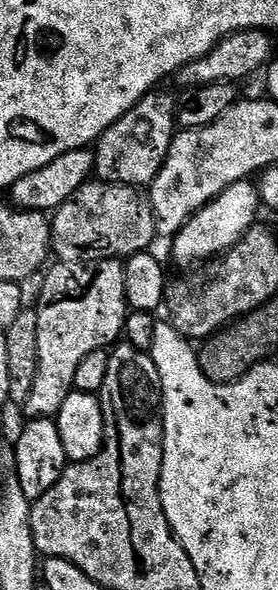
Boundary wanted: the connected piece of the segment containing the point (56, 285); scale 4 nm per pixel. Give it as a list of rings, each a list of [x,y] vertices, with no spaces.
[[[102,259],[99,263],[87,264],[58,261],[55,264],[54,268],[51,266],[45,272],[47,275],[42,283],[42,296],[36,304],[40,329],[40,365],[36,373],[36,385],[32,387],[32,393],[24,405],[24,411],[27,411],[30,419],[49,419],[57,416],[60,405],[64,405],[71,391],[75,390],[74,378],[80,363],[93,351],[109,348],[115,341],[123,338],[128,314],[124,289],[126,268],[123,260]]]

